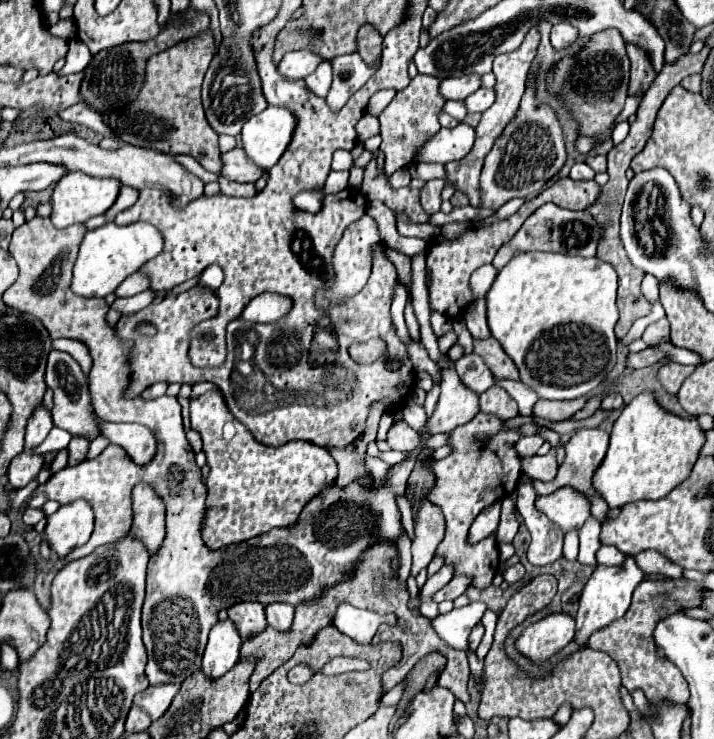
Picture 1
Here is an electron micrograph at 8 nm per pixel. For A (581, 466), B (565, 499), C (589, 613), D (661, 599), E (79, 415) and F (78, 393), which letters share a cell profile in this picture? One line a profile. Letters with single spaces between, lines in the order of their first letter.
A
B
C
D
E F

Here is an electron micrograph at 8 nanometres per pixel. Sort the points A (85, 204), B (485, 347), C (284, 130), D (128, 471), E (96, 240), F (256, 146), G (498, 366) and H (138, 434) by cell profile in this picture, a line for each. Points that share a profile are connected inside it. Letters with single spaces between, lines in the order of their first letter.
A
B G
C F
D
E
H

